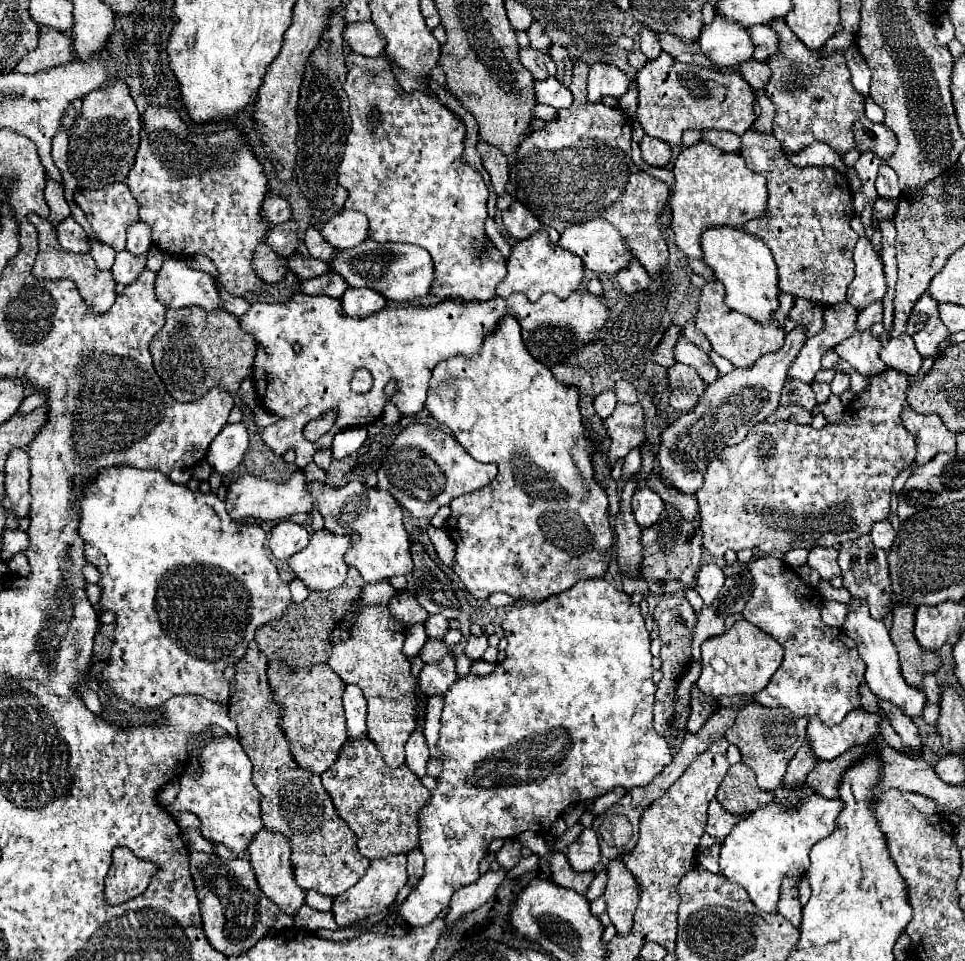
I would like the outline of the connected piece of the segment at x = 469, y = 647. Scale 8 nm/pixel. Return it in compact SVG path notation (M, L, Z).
M469 635L465 643L465 655L473 661L481 659L481 655L487 649L487 635Z

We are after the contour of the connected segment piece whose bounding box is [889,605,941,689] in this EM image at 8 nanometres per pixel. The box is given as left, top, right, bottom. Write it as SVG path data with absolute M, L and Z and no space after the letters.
M895 605L889 635L899 653L901 675L909 685L921 689L923 675L927 671L937 671L941 667L941 659L935 651L921 649L921 645L913 635L913 625L915 625L915 609L909 605Z

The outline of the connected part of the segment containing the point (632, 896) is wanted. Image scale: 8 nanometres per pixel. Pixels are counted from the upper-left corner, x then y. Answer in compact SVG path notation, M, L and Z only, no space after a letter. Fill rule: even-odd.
M621 857L613 859L607 867L607 889L603 893L603 899L607 903L605 913L609 915L611 923L615 925L615 931L619 937L625 937L631 931L633 923L633 911L637 907L637 881L627 871L627 867L621 863Z

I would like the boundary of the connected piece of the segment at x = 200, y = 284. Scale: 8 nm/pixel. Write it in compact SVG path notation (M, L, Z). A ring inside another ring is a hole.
M165 255L165 263L155 279L157 301L165 309L199 305L207 311L221 307L219 289L211 275L189 269L183 259Z

